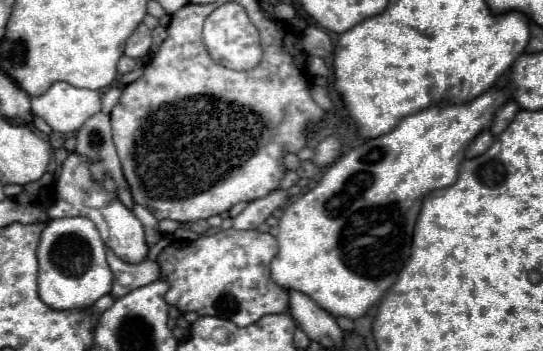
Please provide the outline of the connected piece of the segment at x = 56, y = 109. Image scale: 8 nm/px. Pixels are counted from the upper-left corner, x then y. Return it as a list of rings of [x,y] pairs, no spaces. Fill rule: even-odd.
[[[55,82],[43,96],[31,98],[33,116],[43,118],[55,132],[75,132],[87,118],[101,110],[101,96],[95,90]]]

